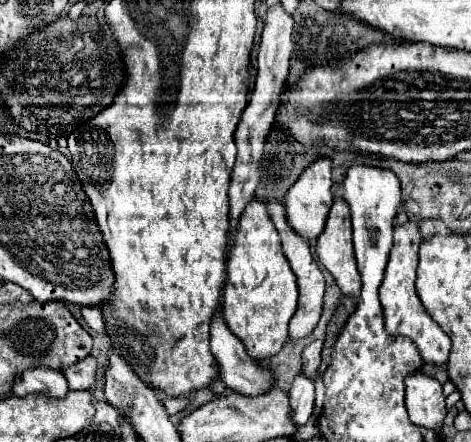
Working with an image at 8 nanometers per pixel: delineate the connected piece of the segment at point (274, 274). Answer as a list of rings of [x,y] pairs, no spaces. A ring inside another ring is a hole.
[[[252,200],[240,214],[234,244],[228,254],[228,280],[222,296],[226,326],[244,342],[252,358],[262,360],[274,356],[288,342],[288,322],[296,310],[296,300],[298,288],[282,252],[280,234],[270,220],[266,204]]]

